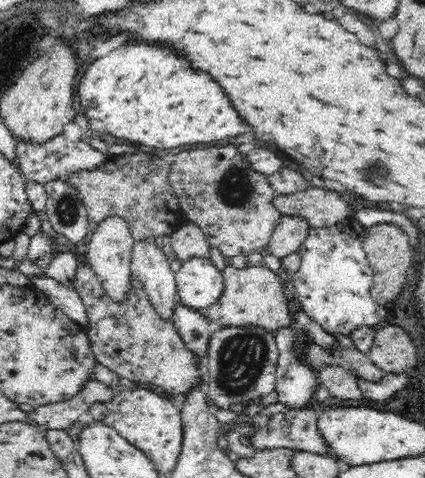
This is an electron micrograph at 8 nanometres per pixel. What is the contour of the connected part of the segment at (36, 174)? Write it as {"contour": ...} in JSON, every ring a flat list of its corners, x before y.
{"contour":[[62,134,52,137,49,141,41,145,17,143,17,155,20,163,20,173,27,180,36,182,38,185,45,185,46,183,55,180,65,180,69,175,79,171,79,169,91,169,91,167,99,167,108,156,92,148,88,144,86,138,81,141,72,142]]}

